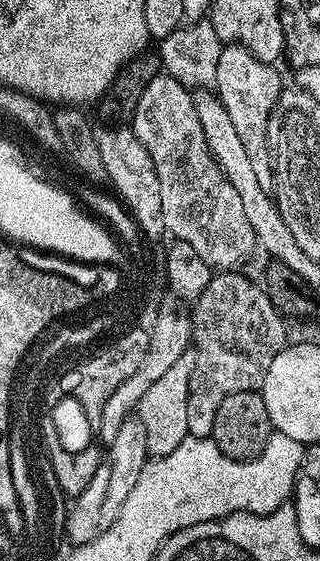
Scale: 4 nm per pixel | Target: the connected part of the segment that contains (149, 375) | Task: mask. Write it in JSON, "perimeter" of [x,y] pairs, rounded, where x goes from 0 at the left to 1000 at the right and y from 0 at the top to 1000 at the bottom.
{"perimeter":[[[544,547],[506,554],[506,561],[494,565],[494,583],[488,594],[475,601],[475,629],[463,633],[456,647],[434,652],[394,679],[369,686],[356,701],[347,702],[331,722],[322,725],[322,742],[306,749],[306,768],[319,772],[322,788],[328,791],[350,790],[356,779],[366,777],[375,765],[394,752],[403,736],[425,725],[434,713],[444,711],[444,702],[469,693],[488,679],[522,661],[538,658],[544,651],[566,645],[578,635],[575,629],[597,617],[600,601],[600,574],[597,567],[578,554],[550,554]]]}

